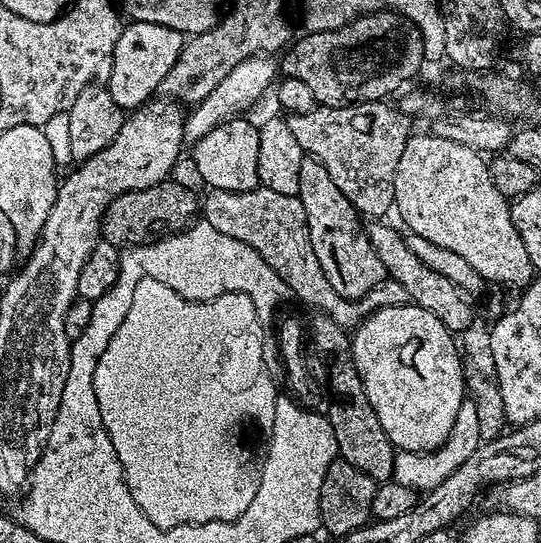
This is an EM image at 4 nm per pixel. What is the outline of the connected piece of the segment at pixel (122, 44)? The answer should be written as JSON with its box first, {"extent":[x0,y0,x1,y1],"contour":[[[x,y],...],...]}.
{"extent":[107,33,183,113],"contour":[[[122,33],[119,41],[115,41],[115,57],[111,65],[111,73],[107,86],[115,103],[126,113],[132,113],[154,98],[157,90],[162,90],[168,80],[175,61],[179,61],[179,53],[183,46],[180,34],[161,33],[163,35],[129,35]]]}

